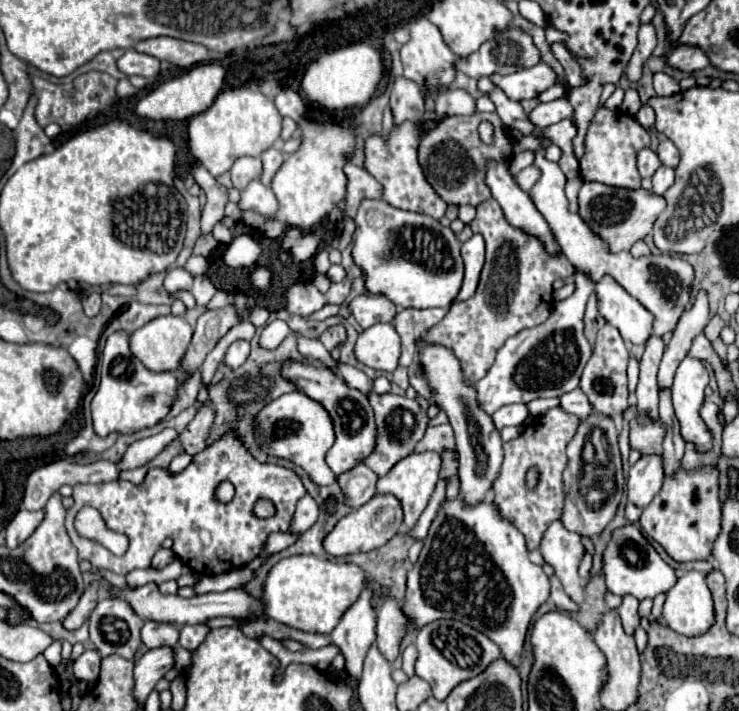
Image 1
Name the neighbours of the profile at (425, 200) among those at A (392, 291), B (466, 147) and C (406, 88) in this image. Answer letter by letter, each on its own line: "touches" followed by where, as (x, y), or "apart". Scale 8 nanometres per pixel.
A: touches (409, 210)
B: touches (425, 174)
C: touches (406, 121)

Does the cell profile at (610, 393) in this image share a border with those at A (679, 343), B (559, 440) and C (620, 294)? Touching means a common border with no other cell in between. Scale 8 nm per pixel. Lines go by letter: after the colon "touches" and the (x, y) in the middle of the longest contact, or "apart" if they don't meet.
A: apart
B: apart
C: touches (619, 332)

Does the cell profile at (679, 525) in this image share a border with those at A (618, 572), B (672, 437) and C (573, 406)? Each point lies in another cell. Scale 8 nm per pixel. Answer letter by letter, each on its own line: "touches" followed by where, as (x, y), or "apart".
A: touches (642, 532)
B: touches (675, 473)
C: apart

